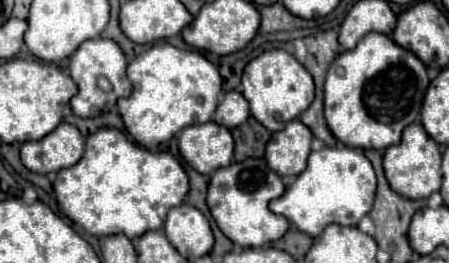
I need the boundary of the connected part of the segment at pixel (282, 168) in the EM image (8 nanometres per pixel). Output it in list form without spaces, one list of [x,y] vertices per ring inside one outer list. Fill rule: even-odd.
[[[291,120],[281,132],[271,136],[265,148],[265,160],[269,168],[273,168],[285,180],[299,176],[305,170],[311,152],[311,140],[313,134],[309,128],[299,120]]]

